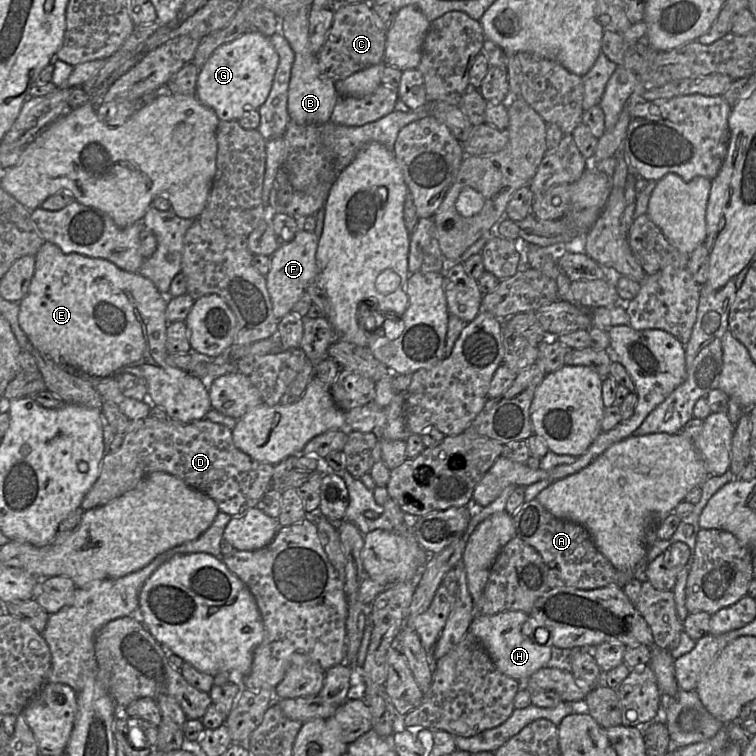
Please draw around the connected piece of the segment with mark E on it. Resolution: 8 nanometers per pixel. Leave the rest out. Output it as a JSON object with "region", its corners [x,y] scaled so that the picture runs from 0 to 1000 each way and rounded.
{"region":[[[58,320],[46,339],[45,364],[40,373],[37,386],[25,399],[24,423],[26,433],[36,443],[44,460],[61,468],[89,493],[103,497],[108,501],[111,501],[112,496],[123,499],[157,499],[163,493],[176,495],[193,504],[196,532],[198,532],[200,536],[206,536],[214,540],[221,546],[222,553],[239,558],[263,557],[270,554],[272,548],[280,541],[275,519],[275,505],[234,487],[233,484],[225,483],[221,479],[221,471],[224,468],[220,459],[220,439],[224,429],[220,422],[222,396],[224,393],[214,390],[209,385],[200,370],[188,365],[183,360],[168,360],[139,343],[120,341],[103,335],[86,336],[75,324],[66,320]]]}

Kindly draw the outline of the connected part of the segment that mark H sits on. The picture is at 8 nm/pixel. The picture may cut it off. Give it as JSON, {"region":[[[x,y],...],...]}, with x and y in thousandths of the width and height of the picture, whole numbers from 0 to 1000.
{"region":[[[667,808],[655,813],[628,813],[620,835],[631,843],[656,882],[668,893],[694,902],[704,892],[716,884],[725,882],[730,856],[714,853],[708,845],[690,836],[692,827],[700,819],[700,812],[689,808]]]}

